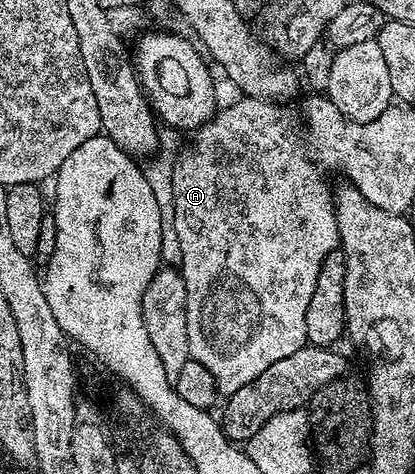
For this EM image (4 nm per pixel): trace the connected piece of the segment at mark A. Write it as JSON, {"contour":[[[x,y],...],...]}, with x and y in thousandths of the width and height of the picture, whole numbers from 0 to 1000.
{"contour":[[[593,203],[576,213],[525,234],[518,247],[492,266],[467,276],[460,302],[410,344],[417,371],[417,447],[427,456],[427,508],[436,515],[436,576],[446,591],[451,618],[451,698],[455,700],[455,743],[460,755],[475,759],[513,793],[530,833],[554,835],[571,819],[590,819],[639,776],[667,768],[667,759],[687,759],[687,751],[706,751],[728,730],[742,728],[735,700],[735,658],[745,650],[745,633],[754,624],[754,608],[764,603],[764,574],[773,574],[773,557],[783,540],[793,540],[817,519],[817,483],[807,462],[802,401],[778,386],[778,367],[764,344],[749,335],[730,291],[701,249],[680,232],[680,222],[660,213]]]}

